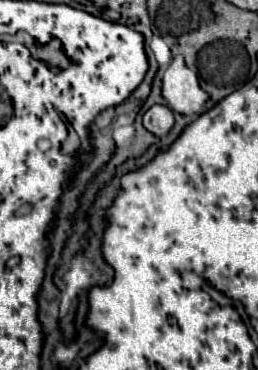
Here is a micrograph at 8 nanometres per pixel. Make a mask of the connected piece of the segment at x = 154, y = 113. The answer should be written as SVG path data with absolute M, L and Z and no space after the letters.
M154 104L152 108L148 108L142 116L142 122L144 122L144 128L156 136L162 136L166 134L172 124L174 124L174 116L172 116L172 110L168 106L162 106L162 104Z

